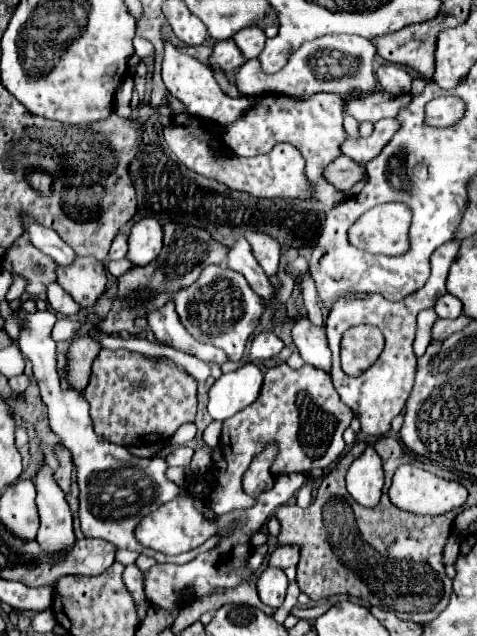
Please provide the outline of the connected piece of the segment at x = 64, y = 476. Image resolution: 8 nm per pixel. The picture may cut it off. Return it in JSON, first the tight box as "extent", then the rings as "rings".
{"extent":[54,448,74,494],"rings":[[[58,448],[56,450],[56,456],[60,460],[60,468],[56,470],[54,474],[54,480],[58,482],[58,486],[62,488],[64,494],[70,494],[70,484],[72,484],[72,470],[74,470],[74,464],[72,464],[72,456],[66,448]]]}

